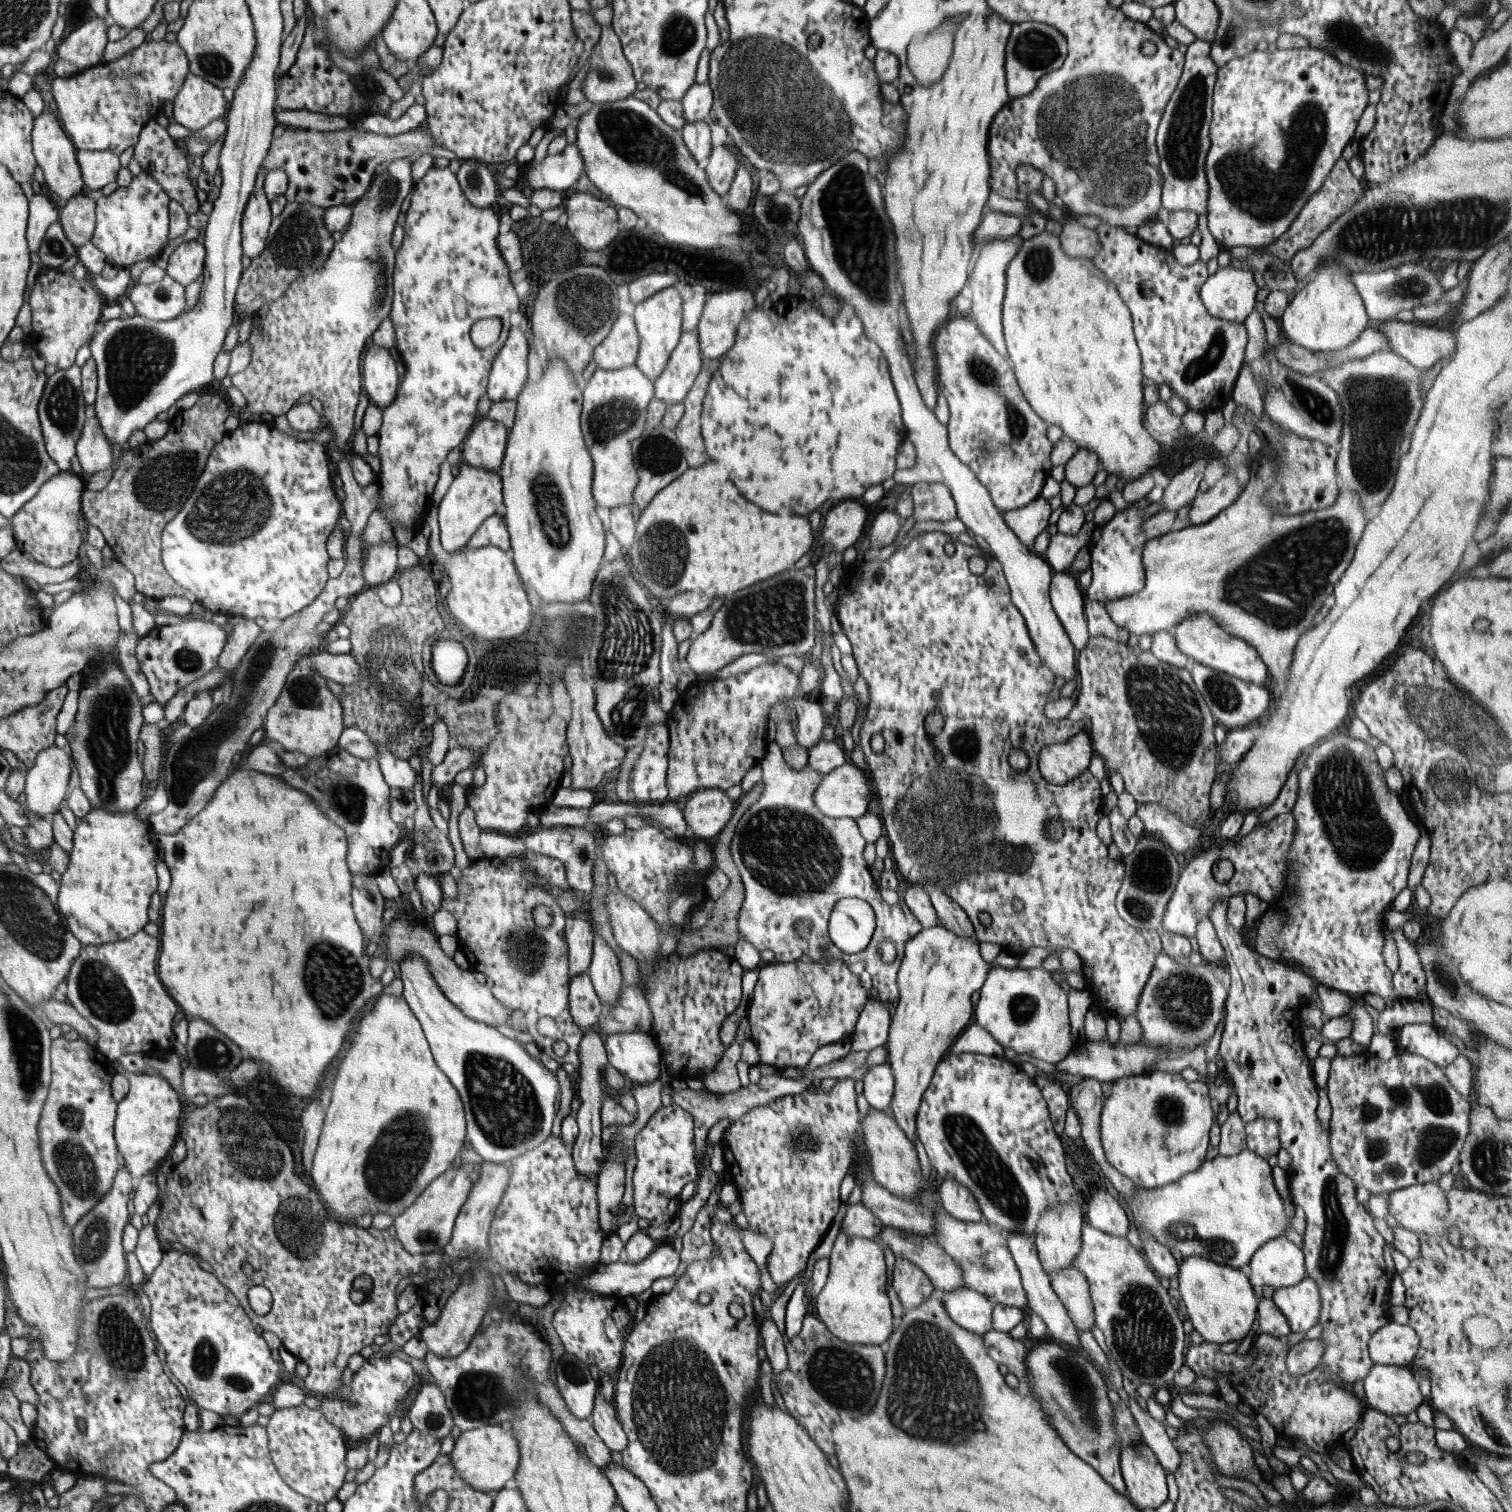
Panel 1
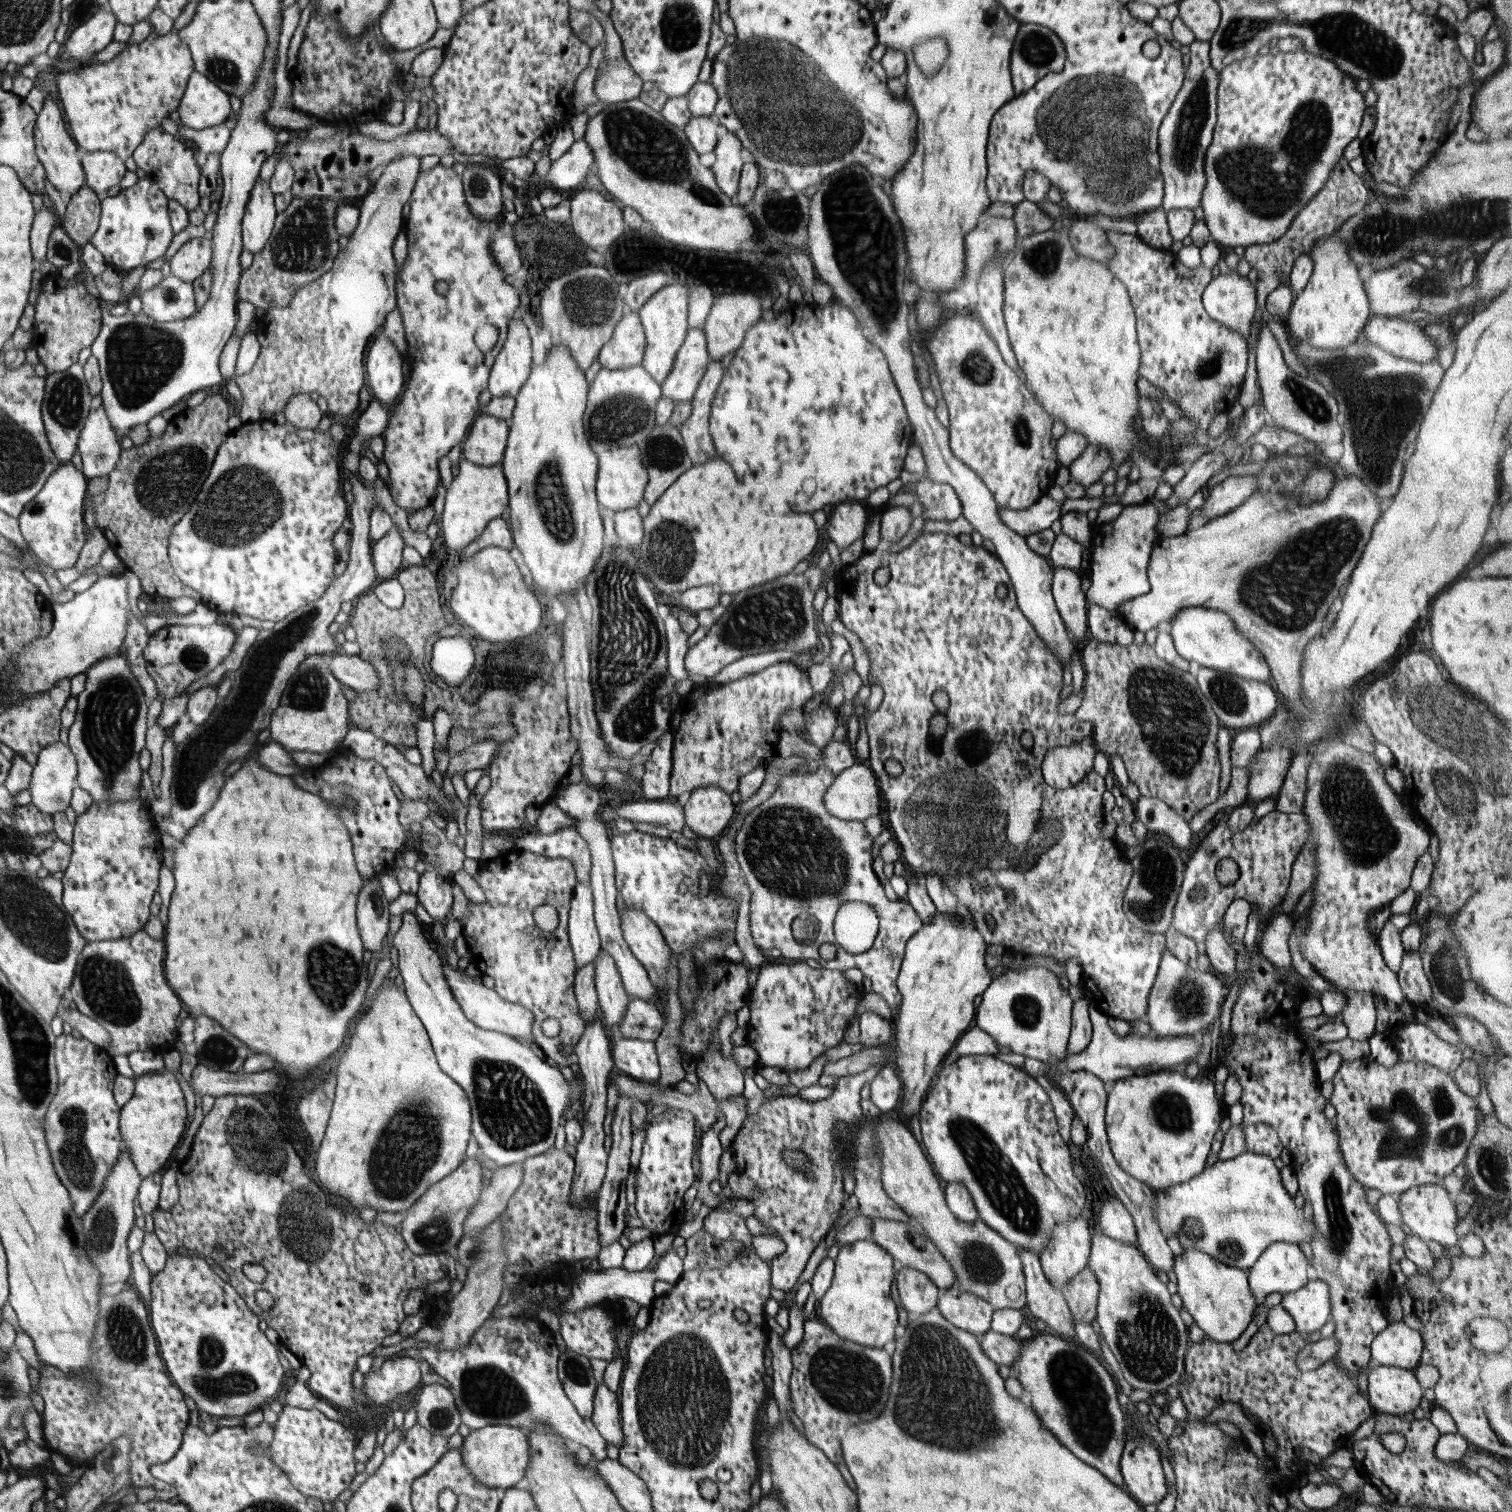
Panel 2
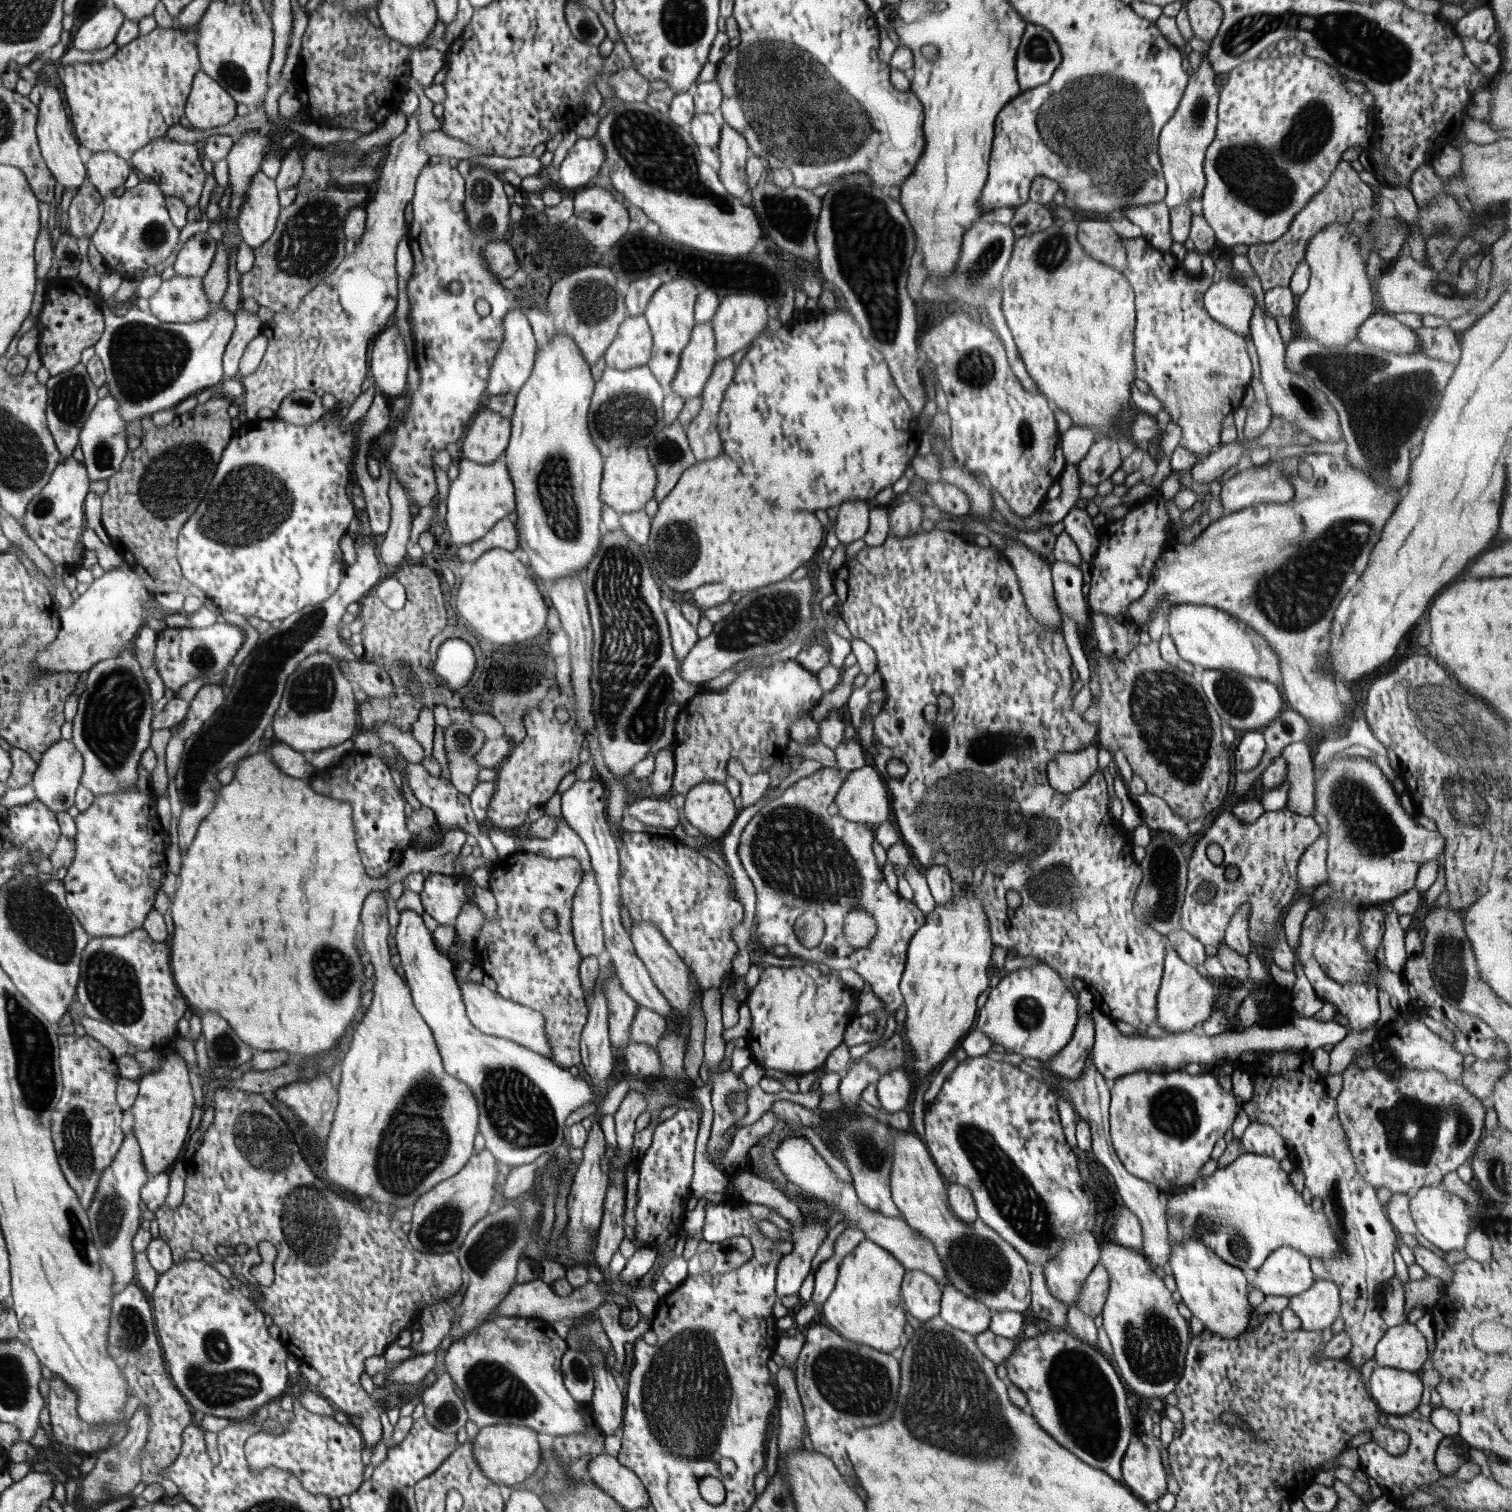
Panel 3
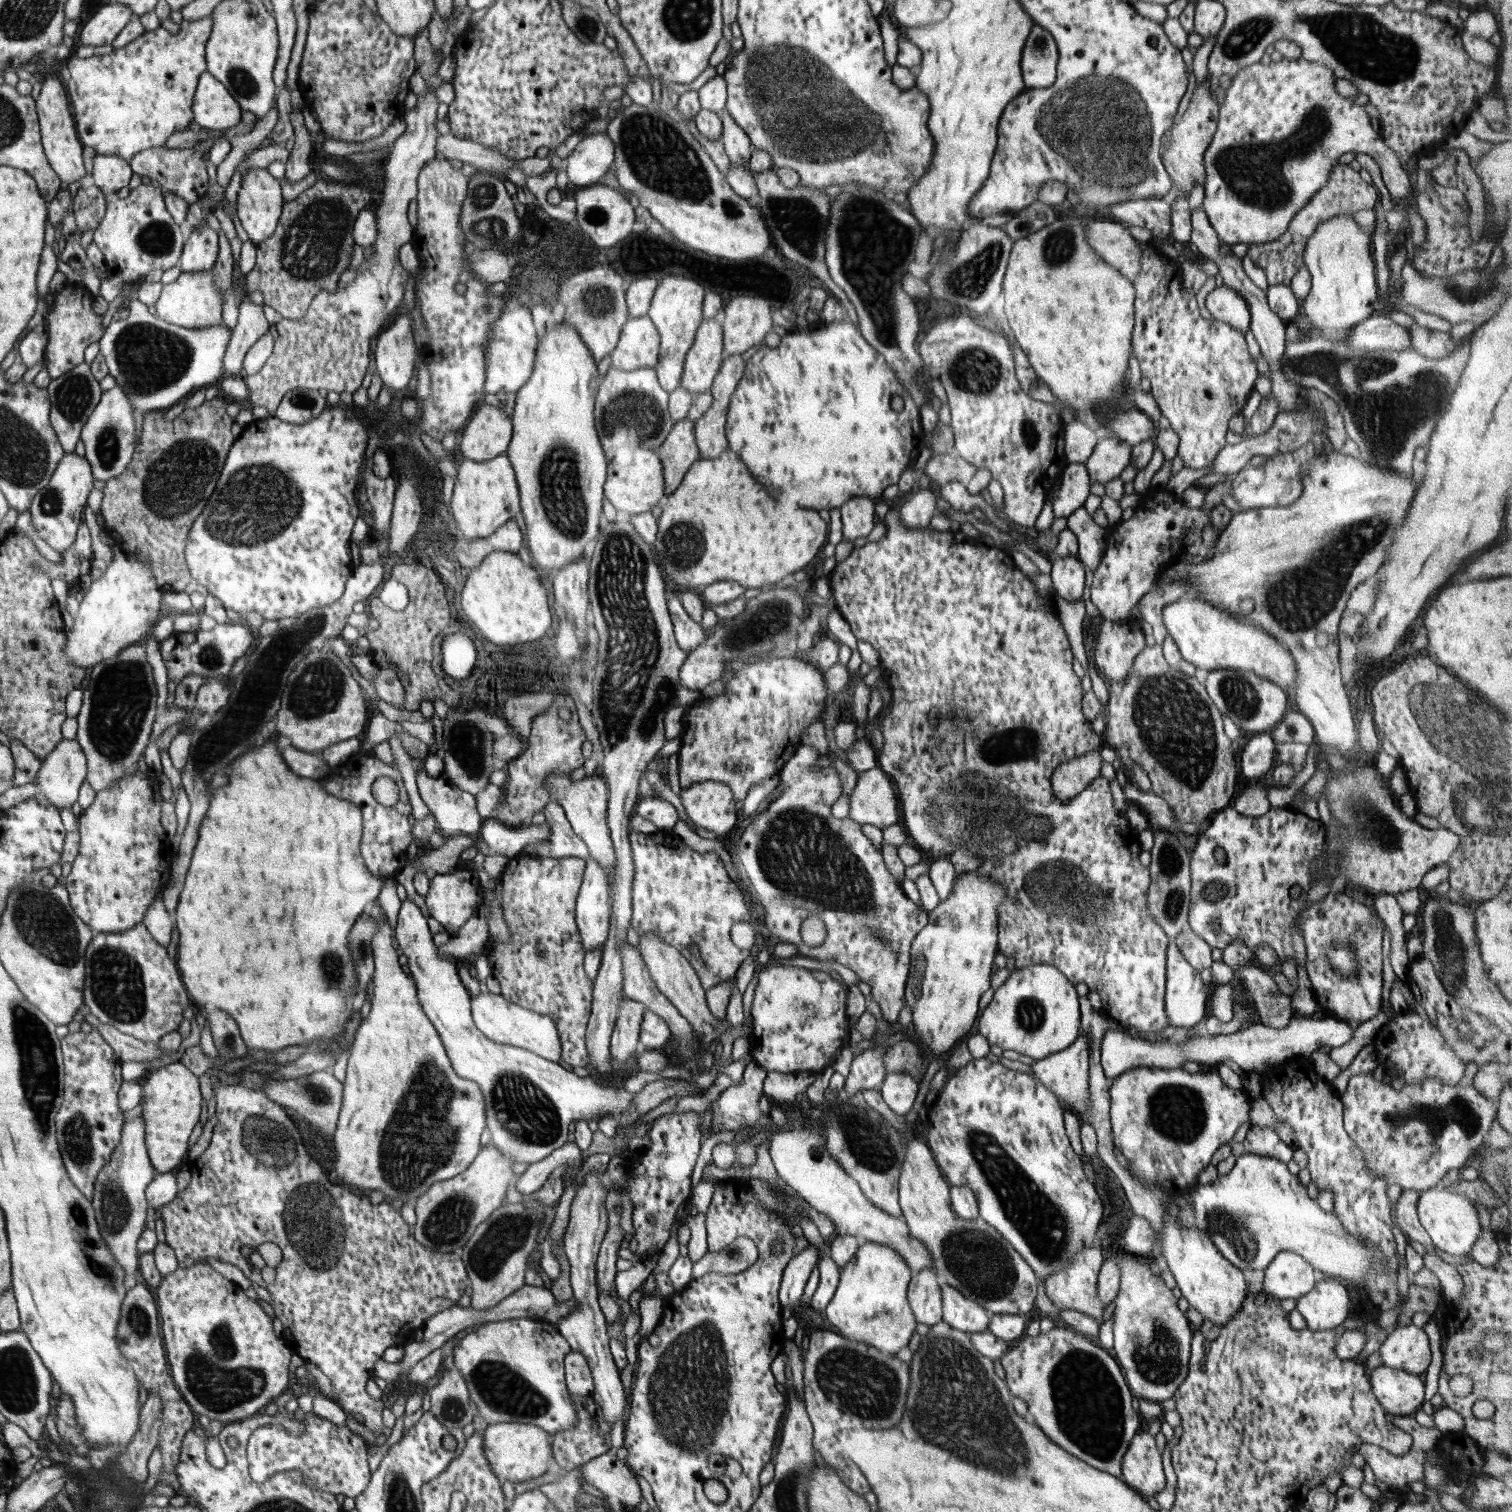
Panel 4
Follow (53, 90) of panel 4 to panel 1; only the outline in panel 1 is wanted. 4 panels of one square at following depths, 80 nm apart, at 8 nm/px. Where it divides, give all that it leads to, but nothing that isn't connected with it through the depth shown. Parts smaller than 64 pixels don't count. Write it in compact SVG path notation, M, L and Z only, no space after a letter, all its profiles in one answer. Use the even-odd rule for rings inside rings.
M48 107L44 108L42 113L36 117L32 140L34 141L36 160L40 161L40 168L44 174L47 188L56 192L63 201L66 201L80 194L85 182L82 182L83 174L80 174L79 162L76 162L75 144L70 142L71 138L66 138L56 115Z

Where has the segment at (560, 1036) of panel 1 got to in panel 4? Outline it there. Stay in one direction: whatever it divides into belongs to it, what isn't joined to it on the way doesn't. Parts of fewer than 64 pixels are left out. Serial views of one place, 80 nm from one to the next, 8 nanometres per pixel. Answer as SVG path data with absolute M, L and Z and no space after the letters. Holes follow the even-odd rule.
M520 854L510 858L502 875L501 903L504 921L512 932L512 940L508 944L488 940L483 954L486 954L492 976L498 979L501 995L520 1005L532 1009L544 1016L549 1016L557 1024L563 1044L563 1055L560 1064L566 1066L588 1067L589 1050L587 1048L587 1027L595 1002L595 980L585 971L586 950L581 943L581 934L576 926L577 896L581 890L587 863L577 857L560 859L529 856Z

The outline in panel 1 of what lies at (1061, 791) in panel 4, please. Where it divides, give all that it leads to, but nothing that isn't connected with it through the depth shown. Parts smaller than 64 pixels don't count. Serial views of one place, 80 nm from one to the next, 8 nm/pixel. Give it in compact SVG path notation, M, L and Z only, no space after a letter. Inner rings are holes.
M1085 731L1072 736L1064 744L1050 744L1042 747L1039 754L1039 771L1044 777L1044 781L1048 782L1051 787L1061 787L1080 776L1090 766L1090 760L1095 755L1096 752L1093 749L1091 737Z

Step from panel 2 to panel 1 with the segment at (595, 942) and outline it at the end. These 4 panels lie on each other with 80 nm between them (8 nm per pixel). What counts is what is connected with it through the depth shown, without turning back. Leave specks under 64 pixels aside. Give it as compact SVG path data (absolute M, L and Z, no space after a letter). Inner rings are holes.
M574 912L567 920L568 952L571 953L571 975L584 974L591 966L595 933L584 912Z

